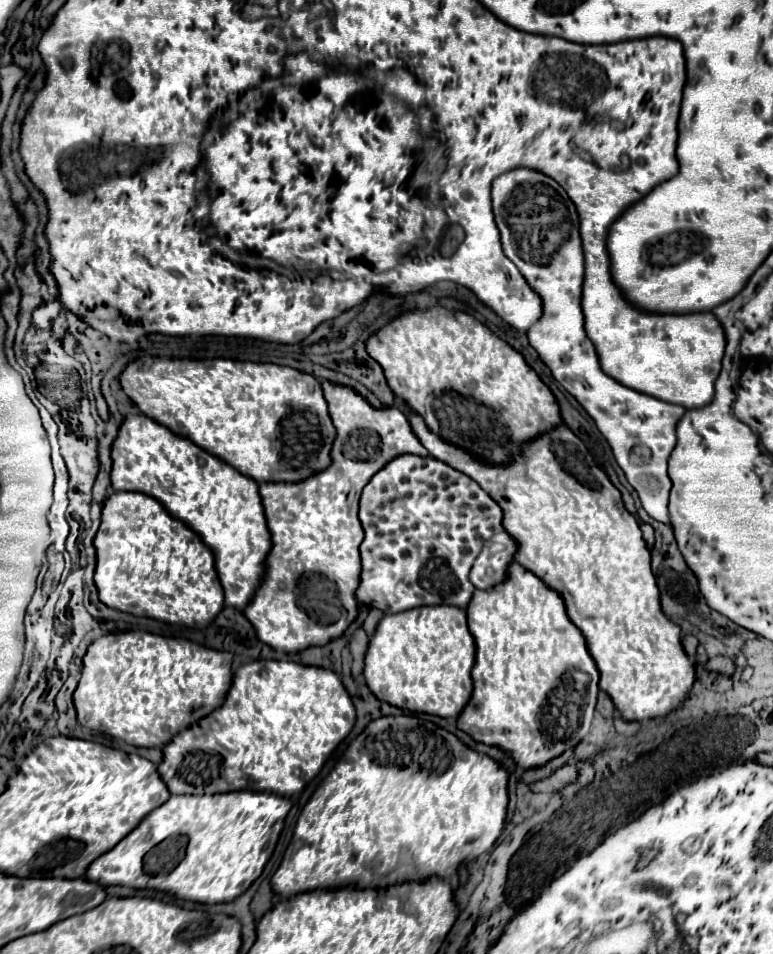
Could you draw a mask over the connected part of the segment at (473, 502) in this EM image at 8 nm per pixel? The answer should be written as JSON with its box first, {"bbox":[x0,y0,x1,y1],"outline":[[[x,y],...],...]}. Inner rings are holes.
{"bbox":[356,454,518,614],"outline":[[[416,454],[396,456],[372,476],[360,498],[366,538],[360,546],[362,582],[356,598],[386,614],[438,604],[466,608],[476,588],[488,590],[508,578],[518,542],[502,532],[502,516],[502,508],[474,480],[446,462]]]}

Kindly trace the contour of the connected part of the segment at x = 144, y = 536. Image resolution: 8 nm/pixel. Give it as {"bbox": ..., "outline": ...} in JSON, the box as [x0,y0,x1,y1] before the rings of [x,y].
{"bbox":[94,492,224,626],"outline":[[[114,492],[102,508],[102,524],[94,538],[96,546],[96,574],[94,582],[100,600],[116,610],[154,618],[166,624],[178,626],[208,626],[224,606],[224,592],[214,568],[214,554],[202,542],[202,538],[190,530],[178,518],[172,518],[168,510],[152,496],[140,492]]]}

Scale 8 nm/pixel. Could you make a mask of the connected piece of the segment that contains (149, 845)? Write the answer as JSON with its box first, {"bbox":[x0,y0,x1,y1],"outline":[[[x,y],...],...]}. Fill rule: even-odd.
{"bbox":[86,792,290,904],"outline":[[[226,792],[214,796],[170,796],[162,806],[152,810],[124,840],[112,850],[98,856],[86,870],[86,878],[102,886],[130,886],[170,892],[182,900],[200,904],[232,902],[244,894],[250,884],[262,874],[270,860],[284,818],[290,810],[290,800],[268,792]]]}

